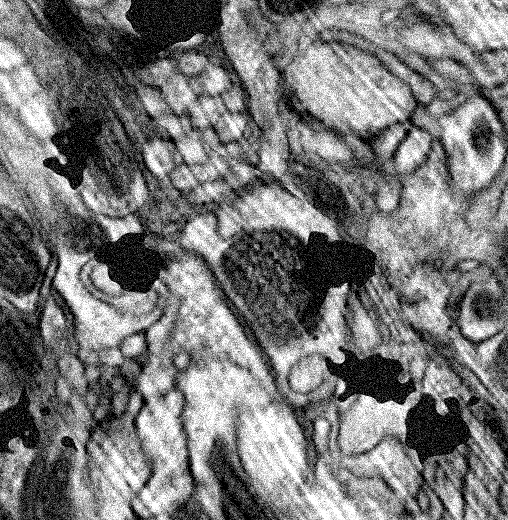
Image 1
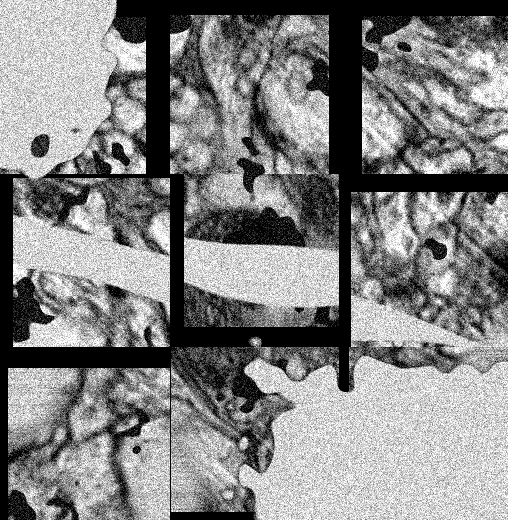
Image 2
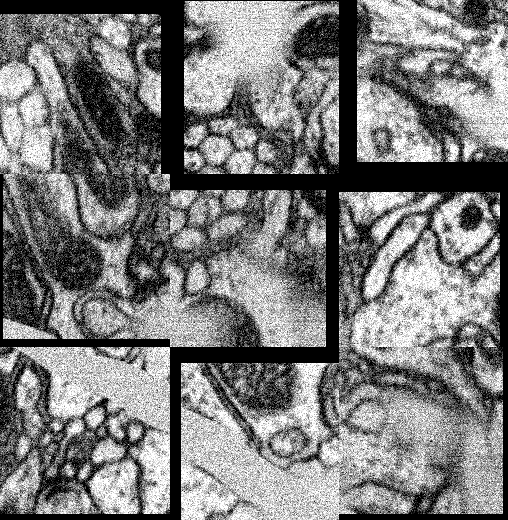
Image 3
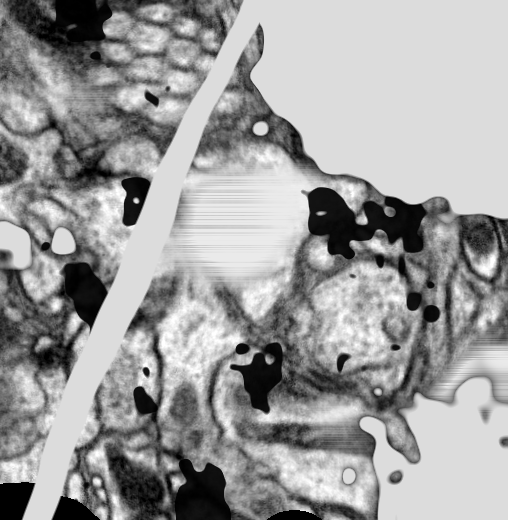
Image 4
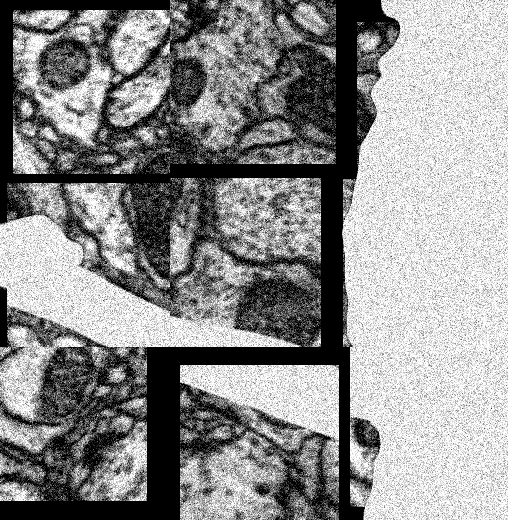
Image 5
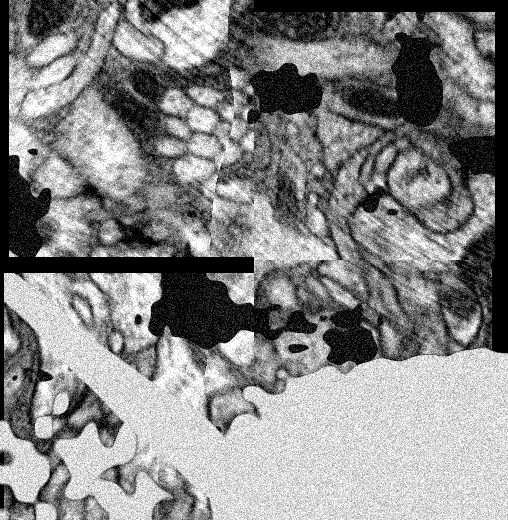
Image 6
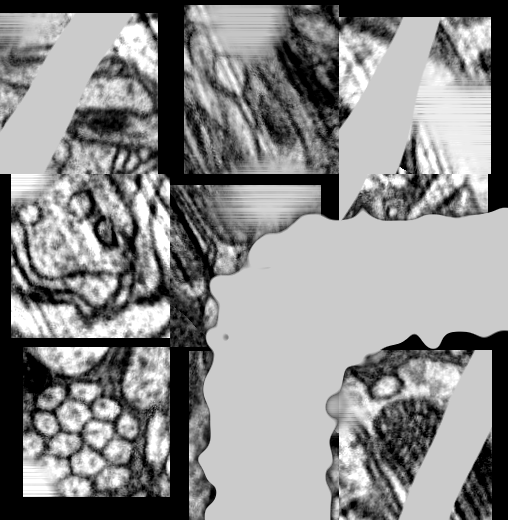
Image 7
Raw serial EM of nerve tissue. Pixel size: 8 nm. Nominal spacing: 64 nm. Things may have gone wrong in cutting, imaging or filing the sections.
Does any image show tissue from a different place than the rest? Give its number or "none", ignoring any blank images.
5

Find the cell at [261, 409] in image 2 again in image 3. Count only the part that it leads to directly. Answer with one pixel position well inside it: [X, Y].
[286, 445]

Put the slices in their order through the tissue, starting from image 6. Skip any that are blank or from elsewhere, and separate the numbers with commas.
6, 4, 7, 3, 1, 2

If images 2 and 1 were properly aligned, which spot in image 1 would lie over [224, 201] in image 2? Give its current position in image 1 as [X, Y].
[257, 220]

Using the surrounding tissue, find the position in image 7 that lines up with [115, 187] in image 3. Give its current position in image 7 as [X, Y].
[290, 143]

